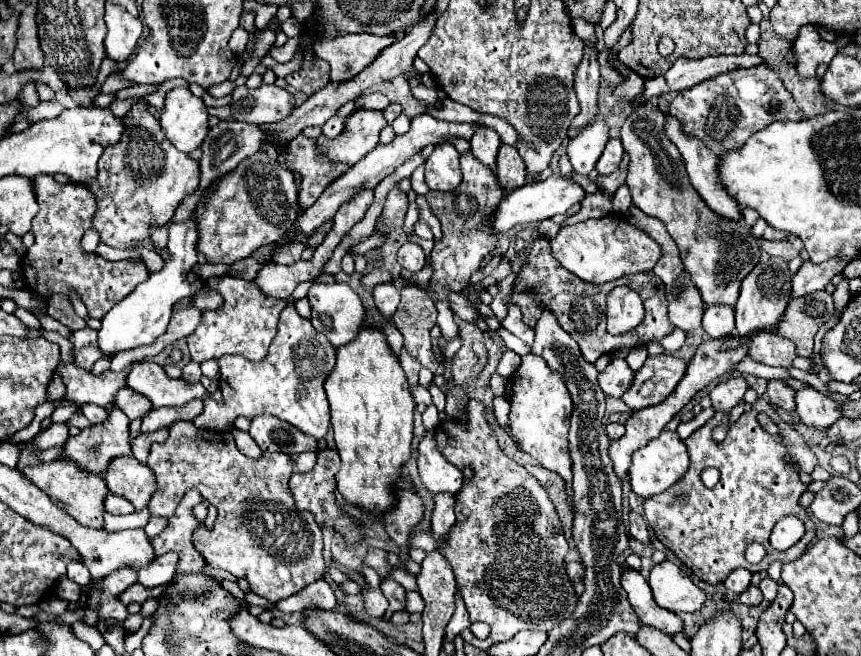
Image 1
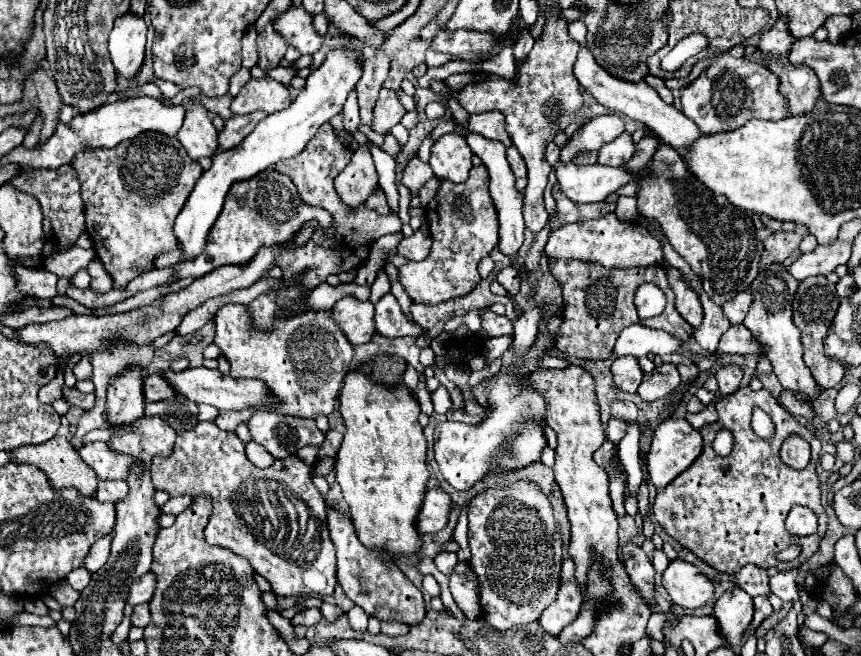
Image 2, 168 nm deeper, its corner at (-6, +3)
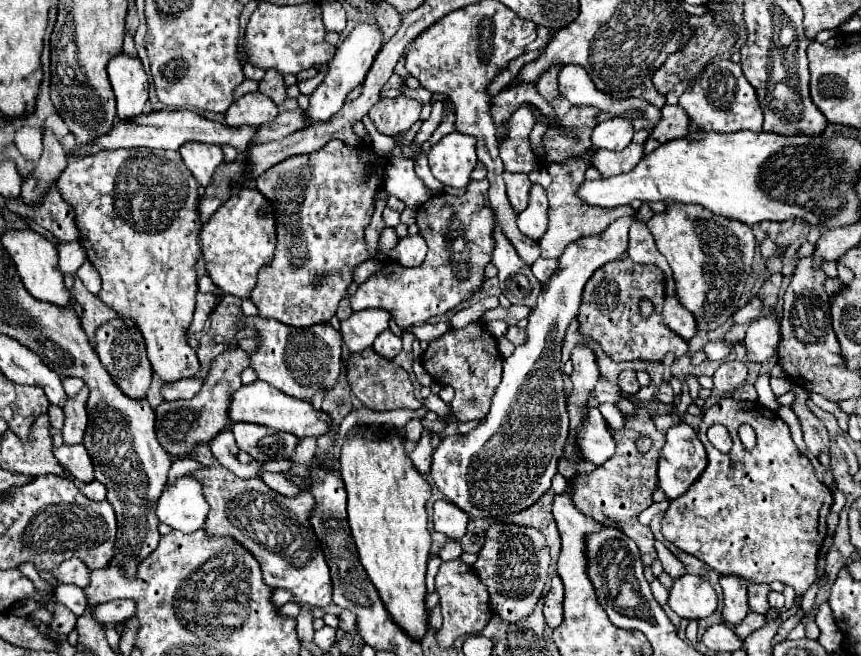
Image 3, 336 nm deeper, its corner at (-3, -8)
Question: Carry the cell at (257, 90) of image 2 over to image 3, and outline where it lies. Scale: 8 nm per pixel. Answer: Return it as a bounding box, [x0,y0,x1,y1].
[226,92,278,126]

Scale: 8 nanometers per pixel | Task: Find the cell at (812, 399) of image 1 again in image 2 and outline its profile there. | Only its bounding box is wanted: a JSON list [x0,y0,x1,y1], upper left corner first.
[743,263,819,399]

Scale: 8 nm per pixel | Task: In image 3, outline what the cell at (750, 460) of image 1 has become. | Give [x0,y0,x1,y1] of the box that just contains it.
[662,396,832,594]

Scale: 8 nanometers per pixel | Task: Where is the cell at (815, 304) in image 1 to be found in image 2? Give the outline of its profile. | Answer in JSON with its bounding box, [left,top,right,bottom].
[793,275,845,387]

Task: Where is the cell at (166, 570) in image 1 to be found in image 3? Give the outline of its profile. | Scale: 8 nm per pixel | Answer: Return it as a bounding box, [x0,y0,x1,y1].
[94,600,136,624]

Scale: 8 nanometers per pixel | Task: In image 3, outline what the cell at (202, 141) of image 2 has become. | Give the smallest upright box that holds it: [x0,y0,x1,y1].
[180,142,224,186]

